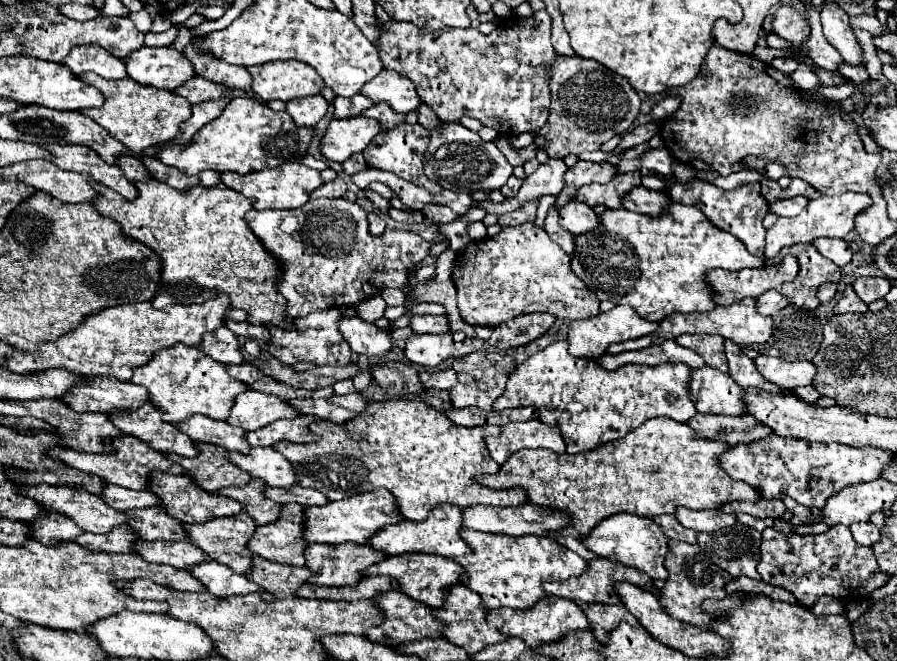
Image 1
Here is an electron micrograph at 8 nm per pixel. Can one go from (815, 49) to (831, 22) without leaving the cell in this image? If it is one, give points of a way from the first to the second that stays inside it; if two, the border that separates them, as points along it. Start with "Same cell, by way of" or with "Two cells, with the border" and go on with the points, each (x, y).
Two cells, with the border (820, 14), (821, 26), (823, 29), (824, 37), (827, 39), (827, 42), (843, 57), (843, 62)

